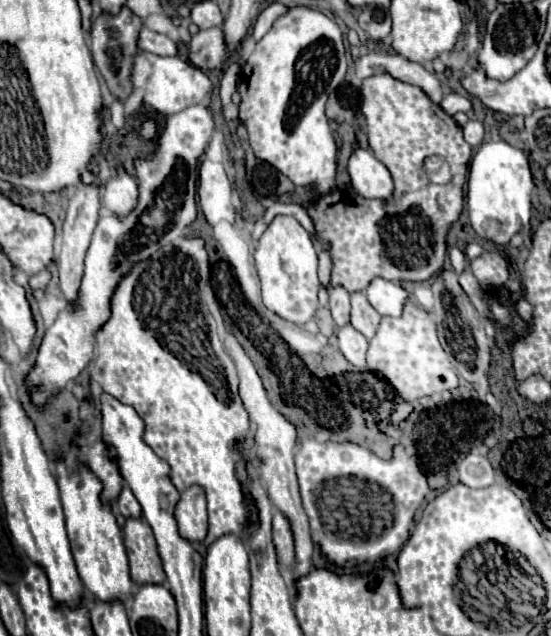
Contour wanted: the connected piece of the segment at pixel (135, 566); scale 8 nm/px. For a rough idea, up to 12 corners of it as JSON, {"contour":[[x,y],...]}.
{"contour":[[127,518],[123,536],[131,580],[163,584],[165,570],[149,524]]}

